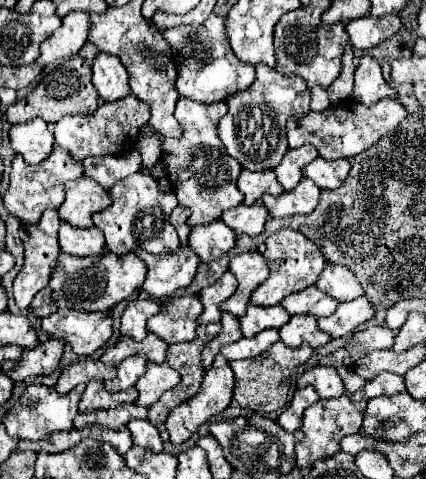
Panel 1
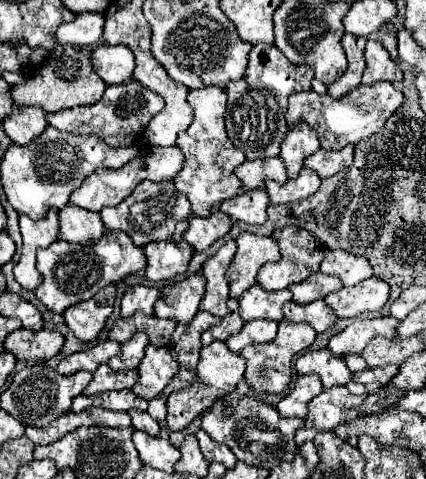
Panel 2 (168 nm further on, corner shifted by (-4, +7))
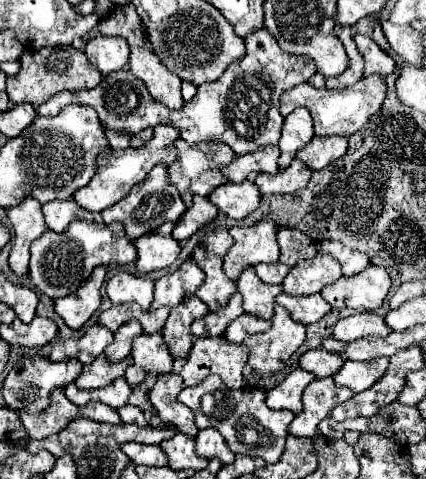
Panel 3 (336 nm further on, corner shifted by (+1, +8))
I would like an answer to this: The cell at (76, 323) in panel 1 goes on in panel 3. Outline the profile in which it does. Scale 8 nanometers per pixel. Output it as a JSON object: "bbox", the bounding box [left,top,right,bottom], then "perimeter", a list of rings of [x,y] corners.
{"bbox":[55,266,107,330],"perimeter":[[[97,266],[91,274],[91,280],[87,280],[79,288],[79,292],[55,300],[55,312],[65,320],[71,330],[81,330],[91,314],[101,306],[99,288],[105,282],[105,272],[107,270],[103,266]]]}

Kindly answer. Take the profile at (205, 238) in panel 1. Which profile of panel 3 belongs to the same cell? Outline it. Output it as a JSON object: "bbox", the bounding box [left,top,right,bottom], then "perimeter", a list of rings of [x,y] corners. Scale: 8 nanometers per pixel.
{"bbox":[173,196,217,242],"perimeter":[[[193,196],[193,206],[187,208],[183,218],[177,222],[177,226],[173,230],[173,238],[179,242],[189,240],[197,230],[205,228],[215,218],[217,218],[217,208],[207,198]]]}

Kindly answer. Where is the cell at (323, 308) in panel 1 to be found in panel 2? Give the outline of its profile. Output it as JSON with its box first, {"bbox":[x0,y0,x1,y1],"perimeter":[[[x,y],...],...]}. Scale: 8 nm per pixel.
{"bbox":[288,271,342,303],"perimeter":[[[318,271],[318,273],[312,273],[310,277],[306,277],[304,283],[290,285],[288,289],[292,291],[292,295],[294,295],[292,299],[296,303],[310,303],[310,301],[316,301],[316,299],[324,299],[328,293],[332,293],[340,287],[342,287],[340,277],[326,275],[326,273]]]}

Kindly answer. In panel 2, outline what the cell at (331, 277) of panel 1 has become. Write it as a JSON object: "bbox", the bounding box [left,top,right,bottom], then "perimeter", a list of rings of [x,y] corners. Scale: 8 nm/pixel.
{"bbox":[320,251,372,285],"perimeter":[[[328,251],[320,263],[322,273],[338,275],[344,285],[358,285],[360,281],[372,277],[372,267],[364,257],[356,257],[348,251]]]}

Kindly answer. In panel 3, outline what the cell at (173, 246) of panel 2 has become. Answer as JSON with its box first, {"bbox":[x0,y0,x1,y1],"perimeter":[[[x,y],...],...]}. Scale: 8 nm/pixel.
{"bbox":[135,224,179,272],"perimeter":[[[161,224],[155,232],[147,234],[147,236],[141,236],[135,240],[135,248],[137,248],[137,270],[139,272],[153,272],[155,268],[161,270],[161,268],[169,268],[177,256],[179,256],[179,242],[171,236],[175,224]]]}

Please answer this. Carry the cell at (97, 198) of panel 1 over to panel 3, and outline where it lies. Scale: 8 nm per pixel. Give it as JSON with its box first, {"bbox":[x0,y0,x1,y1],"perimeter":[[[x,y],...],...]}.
{"bbox":[73,126,179,212],"perimeter":[[[155,126],[155,136],[141,148],[125,148],[125,150],[113,150],[113,152],[105,152],[103,156],[99,156],[97,160],[97,174],[91,178],[91,182],[83,188],[79,188],[73,194],[73,200],[89,210],[89,212],[103,212],[105,208],[117,204],[121,198],[125,198],[129,194],[129,190],[139,184],[153,166],[157,164],[171,164],[175,160],[175,148],[173,142],[179,138],[179,130],[171,128],[171,126]]]}

